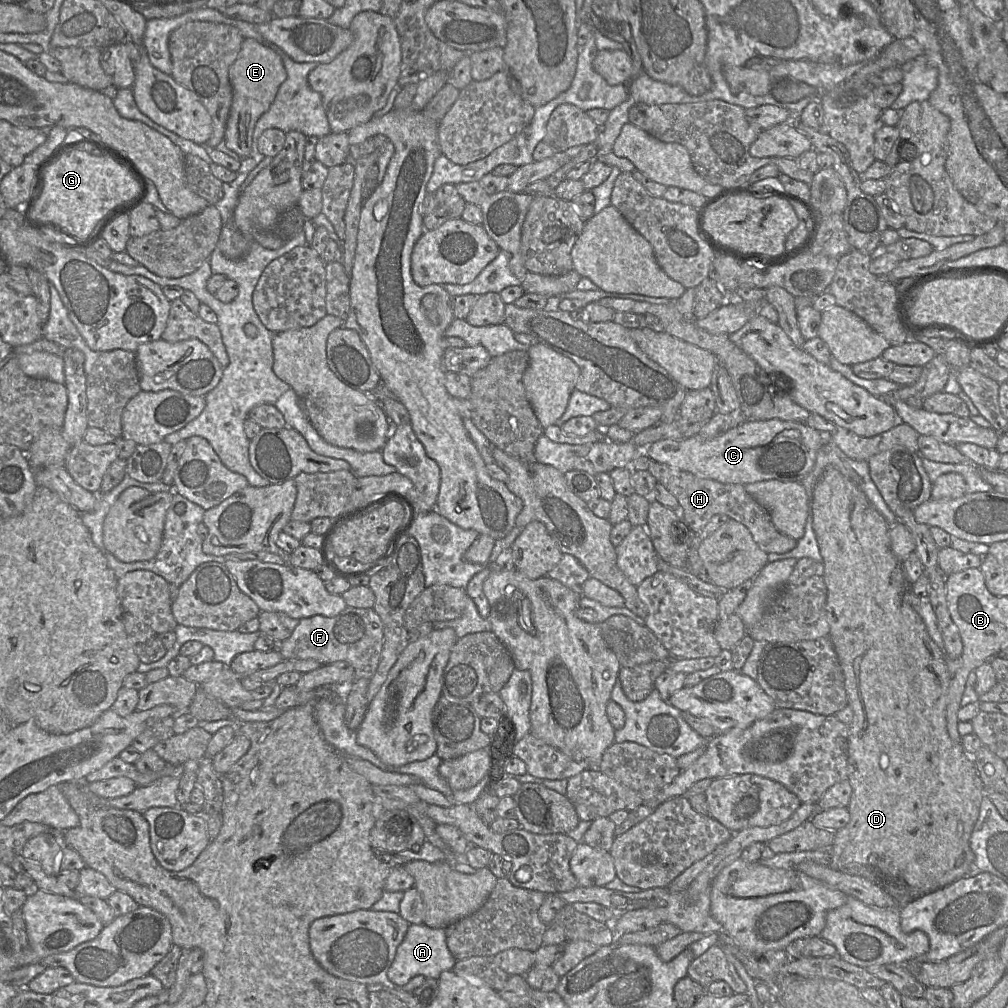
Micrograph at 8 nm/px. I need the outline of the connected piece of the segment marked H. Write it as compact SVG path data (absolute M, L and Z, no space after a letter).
M652 460L648 470L656 478L657 482L662 484L678 500L679 514L682 519L682 524L688 532L692 531L698 534L714 515L724 514L729 517L729 519L736 520L745 525L759 548L767 554L783 554L796 547L797 540L780 533L776 529L767 509L747 493L744 485L735 483L725 484L712 479L701 478L691 472L682 471L667 464L662 464Z

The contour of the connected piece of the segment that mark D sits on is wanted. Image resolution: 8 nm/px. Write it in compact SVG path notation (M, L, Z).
M828 467L821 478L817 481L812 498L812 514L813 514L813 529L816 535L817 543L819 546L820 554L823 558L824 565L824 580L827 586L827 602L826 602L826 610L827 610L827 619L830 625L829 638L831 639L836 654L838 656L844 678L845 678L845 689L848 697L848 705L853 710L853 720L849 727L849 737L848 737L848 781L852 787L852 794L850 798L850 802L848 805L848 810L850 813L850 821L849 823L835 831L833 845L831 846L830 853L833 859L833 865L848 865L848 864L860 864L862 866L866 866L872 869L880 878L885 880L889 880L888 885L896 886L897 888L901 888L906 890L910 897L913 899L923 896L925 894L934 892L938 889L946 887L955 881L964 878L970 875L974 871L974 853L970 848L970 836L974 829L974 826L979 817L979 810L981 801L984 796L984 785L982 780L976 770L975 764L971 756L969 756L963 749L961 743L957 743L953 741L947 730L947 720L946 720L946 707L947 707L947 694L949 690L950 680L952 675L949 672L946 663L946 654L944 651L934 642L934 640L930 637L927 627L921 618L921 616L914 610L914 608L907 601L907 592L911 589L911 585L907 583L906 571L903 566L903 562L899 560L895 554L893 553L890 547L890 538L889 538L889 527L890 525L887 523L885 518L879 513L876 508L870 503L867 499L864 492L848 477L843 475L838 469L833 467Z

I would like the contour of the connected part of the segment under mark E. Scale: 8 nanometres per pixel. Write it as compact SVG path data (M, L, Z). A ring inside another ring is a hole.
M253 38L243 40L235 62L229 68L233 89L230 113L223 143L241 157L248 157L253 145L253 132L258 119L269 109L287 73L279 54Z

